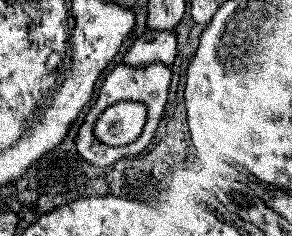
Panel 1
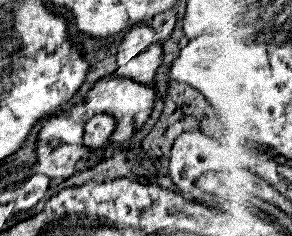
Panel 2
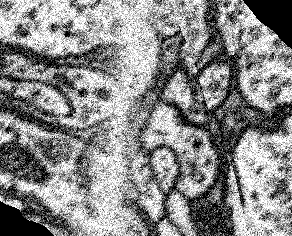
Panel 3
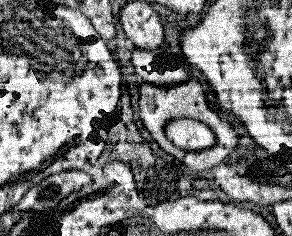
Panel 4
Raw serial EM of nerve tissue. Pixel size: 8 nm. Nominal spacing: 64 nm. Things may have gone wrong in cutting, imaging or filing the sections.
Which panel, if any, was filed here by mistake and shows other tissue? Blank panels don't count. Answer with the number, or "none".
none

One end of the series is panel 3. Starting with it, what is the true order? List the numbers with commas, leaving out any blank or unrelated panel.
3, 2, 4, 1

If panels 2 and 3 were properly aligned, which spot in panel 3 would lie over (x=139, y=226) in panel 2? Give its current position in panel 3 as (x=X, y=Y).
(x=75, y=185)

